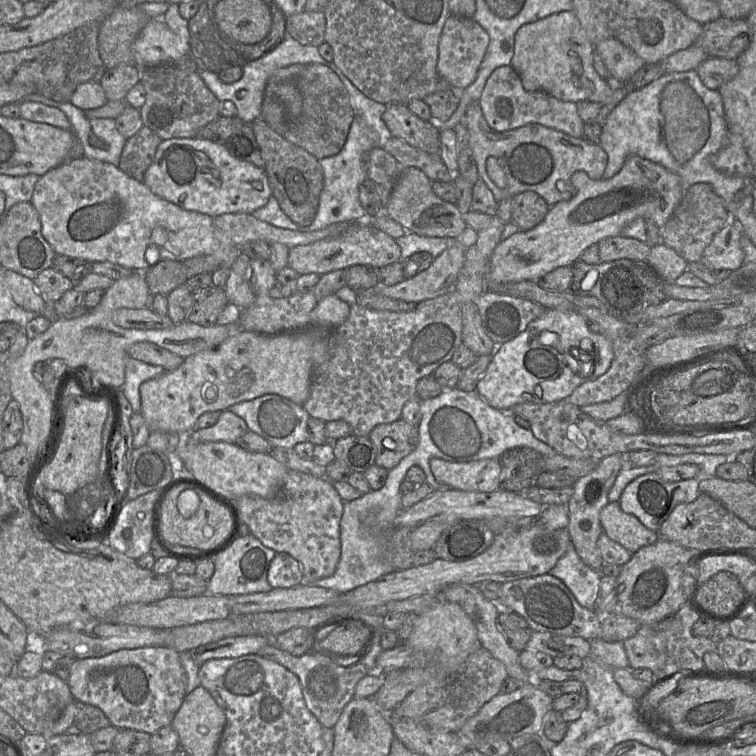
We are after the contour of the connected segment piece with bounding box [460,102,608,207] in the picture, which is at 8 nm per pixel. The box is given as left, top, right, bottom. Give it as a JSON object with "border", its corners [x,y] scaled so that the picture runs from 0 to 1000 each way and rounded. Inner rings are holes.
{"border":[[[624,135],[618,142],[608,163],[619,173],[620,193],[634,234],[659,267],[694,253],[705,253],[729,274],[761,258],[761,249],[754,241],[761,228],[772,226],[783,238],[795,238],[803,220],[803,202],[792,190],[716,164],[697,164],[669,175],[657,175],[646,165],[632,135]],[[646,208],[657,209],[667,224],[671,235],[668,250],[661,250],[647,234],[643,222]]]}

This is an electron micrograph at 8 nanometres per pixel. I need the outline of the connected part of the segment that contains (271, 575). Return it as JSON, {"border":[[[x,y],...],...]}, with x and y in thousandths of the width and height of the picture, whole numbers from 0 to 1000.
{"border":[[[365,731],[357,743],[353,767],[360,778],[386,778],[401,770],[397,745],[380,731]]]}

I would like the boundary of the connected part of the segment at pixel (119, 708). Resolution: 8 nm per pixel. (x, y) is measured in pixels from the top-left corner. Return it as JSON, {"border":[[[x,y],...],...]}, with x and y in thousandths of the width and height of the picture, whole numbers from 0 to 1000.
{"border":[[[202,854],[157,860],[131,870],[102,872],[89,903],[99,927],[134,938],[146,959],[200,972],[216,962],[226,960],[246,921],[247,897],[237,864],[231,858]]]}

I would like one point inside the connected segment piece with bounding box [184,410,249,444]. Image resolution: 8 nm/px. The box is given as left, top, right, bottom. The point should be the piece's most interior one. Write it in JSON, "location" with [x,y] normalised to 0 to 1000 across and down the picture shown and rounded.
{"location":[303,565]}

